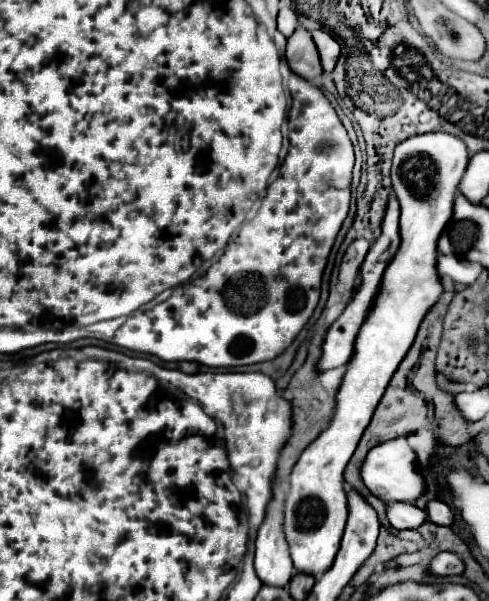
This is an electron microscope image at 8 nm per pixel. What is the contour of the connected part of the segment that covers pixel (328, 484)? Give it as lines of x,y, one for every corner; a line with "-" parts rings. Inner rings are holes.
428,133
428,135
416,135
406,139
394,149
394,163
392,163
392,187
396,191
396,197
400,201
400,251
392,259
392,263
384,271
380,295
376,297
376,303
372,311
368,313
354,345
354,357
352,363
348,365
340,391
338,391
338,405
332,423
320,433
320,437
306,447
306,451
300,455
298,463
294,465
290,473
290,493
284,503
284,533
288,541
288,551
290,559
294,565
296,573
306,573
306,575
322,575
328,571
328,567
334,563
334,557
340,549
340,539
342,531
346,525
348,517
348,505
346,505
346,493
344,493
344,467
350,461
352,453
356,451
356,443
360,441
360,435
364,433
366,425
372,419
372,413
384,395
384,389
404,359
406,351
410,349
418,325
424,319
426,311
436,303
442,285
436,273
436,241
446,225
446,221
452,215
452,199
458,187
460,177
464,175
468,165
468,151
464,141
460,141
454,135
446,133

